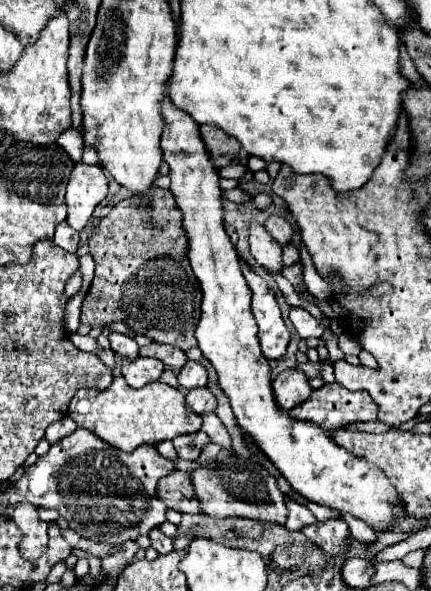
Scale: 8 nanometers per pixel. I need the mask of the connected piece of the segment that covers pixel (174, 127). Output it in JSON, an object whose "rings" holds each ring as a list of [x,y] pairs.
{"rings":[[[167,90],[161,100],[161,114],[165,120],[161,148],[171,168],[171,192],[183,212],[191,268],[203,290],[201,320],[195,336],[203,356],[217,370],[219,386],[227,394],[239,426],[251,434],[253,442],[279,468],[291,488],[307,500],[339,510],[341,514],[351,514],[377,530],[393,528],[395,520],[405,516],[405,508],[385,474],[381,474],[377,466],[337,446],[317,424],[293,420],[275,404],[271,370],[267,358],[259,350],[257,324],[251,314],[251,290],[243,278],[237,250],[223,228],[219,174],[213,162],[209,162],[209,152],[201,142],[199,124],[169,102]]]}

